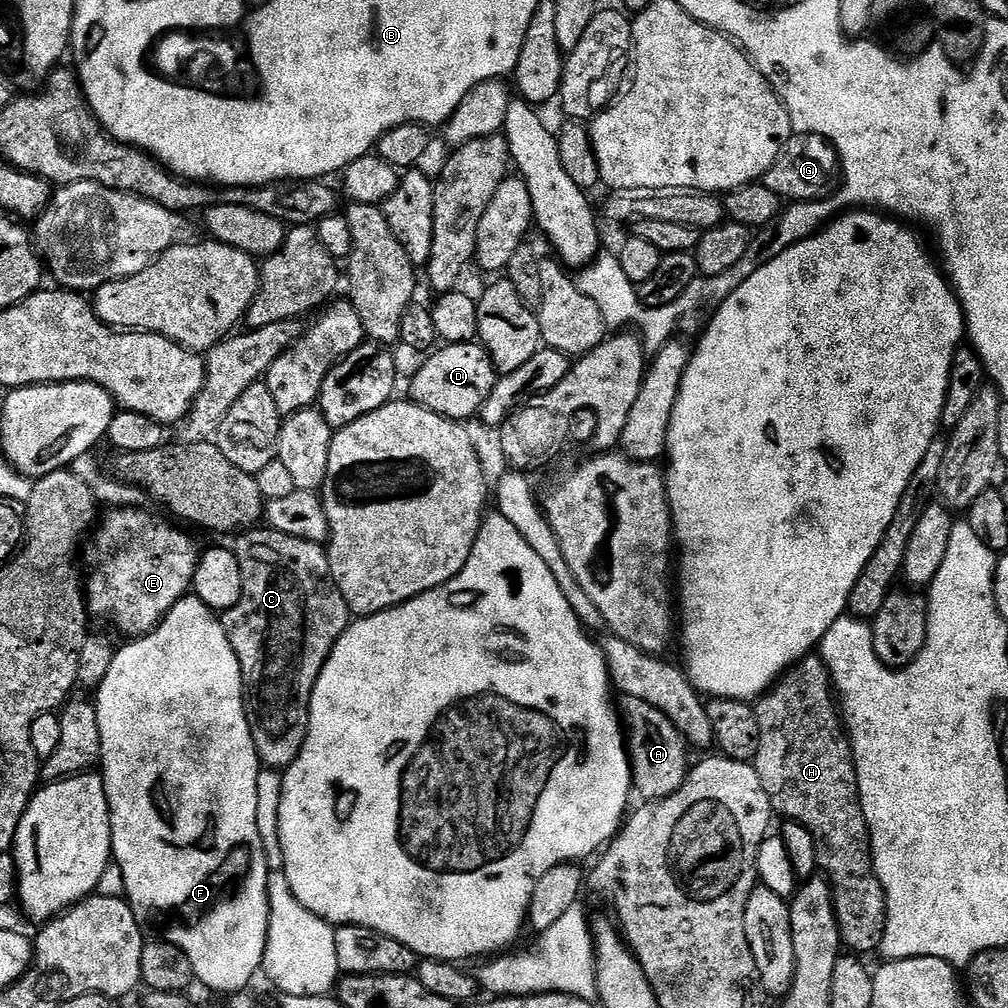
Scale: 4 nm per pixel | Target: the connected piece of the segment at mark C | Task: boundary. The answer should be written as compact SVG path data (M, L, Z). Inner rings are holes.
M267 526L245 531L235 540L238 566L242 566L242 598L238 606L223 612L222 623L242 670L244 707L248 710L248 725L260 763L264 768L283 770L298 758L306 742L314 686L338 638L348 628L350 613L346 598L342 598L330 574L327 551L321 545L290 538L290 534L274 532Z

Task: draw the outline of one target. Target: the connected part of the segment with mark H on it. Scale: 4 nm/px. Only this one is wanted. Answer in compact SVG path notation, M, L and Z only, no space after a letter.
M809 654L800 663L792 665L769 691L755 701L754 707L760 735L754 767L758 778L762 778L762 790L766 790L770 798L772 811L779 815L781 812L784 820L792 820L810 830L818 850L818 869L832 885L841 945L852 954L875 953L882 938L889 935L890 909L886 906L882 882L878 882L878 874L874 870L870 830L860 805L852 744L848 741L832 673L818 654Z

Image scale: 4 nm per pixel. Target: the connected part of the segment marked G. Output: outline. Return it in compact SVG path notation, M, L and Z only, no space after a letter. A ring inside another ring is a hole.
M801 132L792 135L780 157L770 166L762 183L784 202L823 200L837 191L842 179L840 155L834 150L831 140Z

